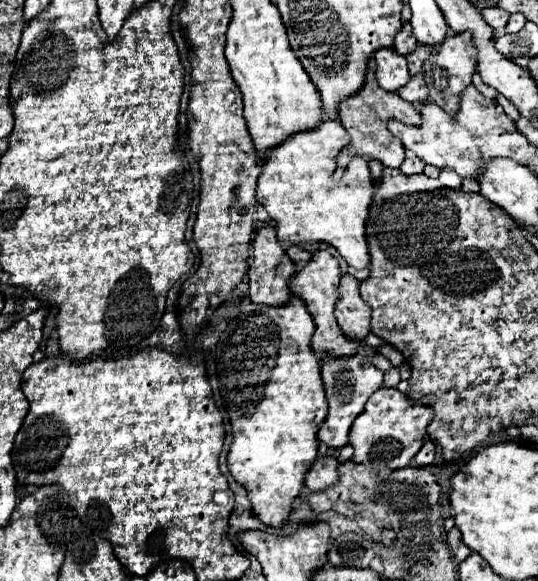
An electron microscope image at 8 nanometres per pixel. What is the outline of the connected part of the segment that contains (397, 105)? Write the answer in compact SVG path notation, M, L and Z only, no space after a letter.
M370 59L362 89L358 93L346 97L338 105L338 113L340 113L338 121L342 123L342 127L346 129L346 133L350 137L350 145L346 147L346 151L348 151L348 157L352 157L352 155L364 155L368 159L382 161L382 165L386 165L386 167L400 167L402 161L404 161L404 147L386 129L386 121L388 119L400 119L402 123L408 123L408 125L420 125L420 115L418 115L418 111L408 101L404 101L396 93L390 93L390 91L382 89L376 83L374 71L376 71L376 65L374 65L374 59Z

